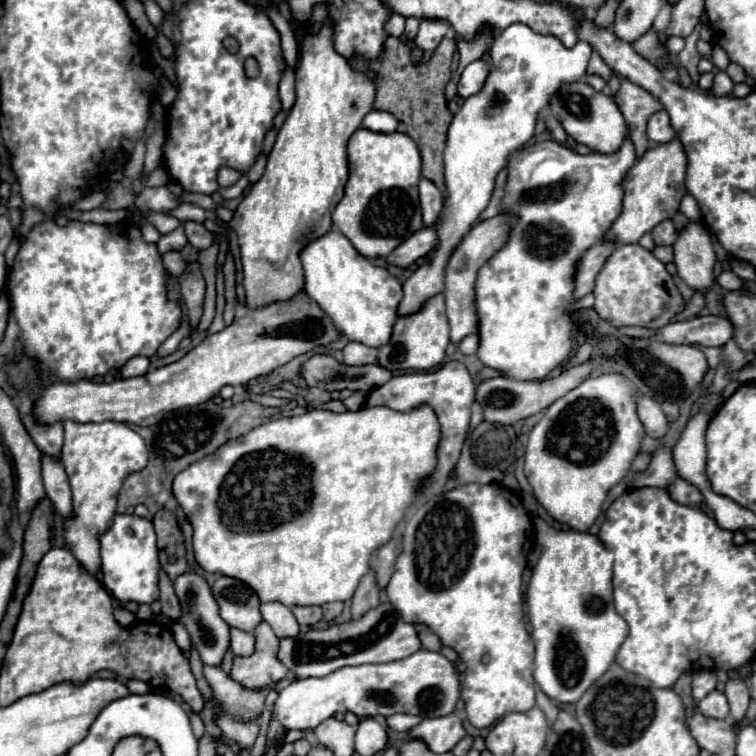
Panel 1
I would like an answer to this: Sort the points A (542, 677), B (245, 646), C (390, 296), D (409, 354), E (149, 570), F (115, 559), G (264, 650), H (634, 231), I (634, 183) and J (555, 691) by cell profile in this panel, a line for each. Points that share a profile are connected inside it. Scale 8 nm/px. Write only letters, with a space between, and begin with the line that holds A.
A J
B
C
D
E F
G
H I

